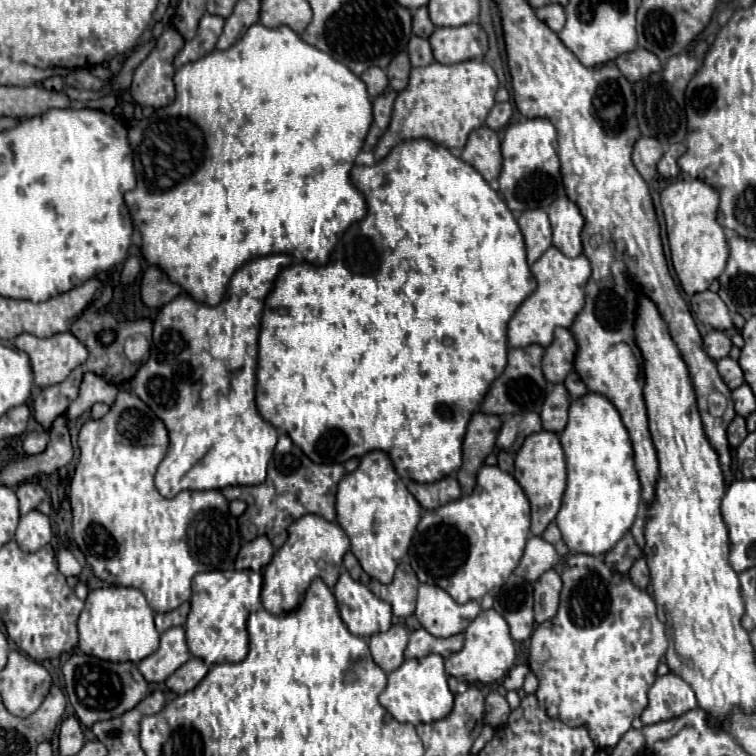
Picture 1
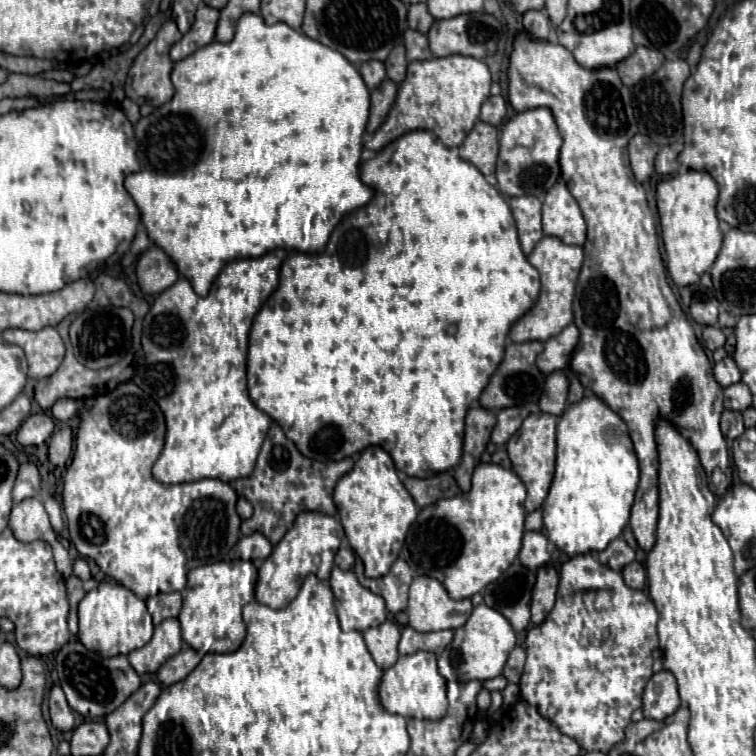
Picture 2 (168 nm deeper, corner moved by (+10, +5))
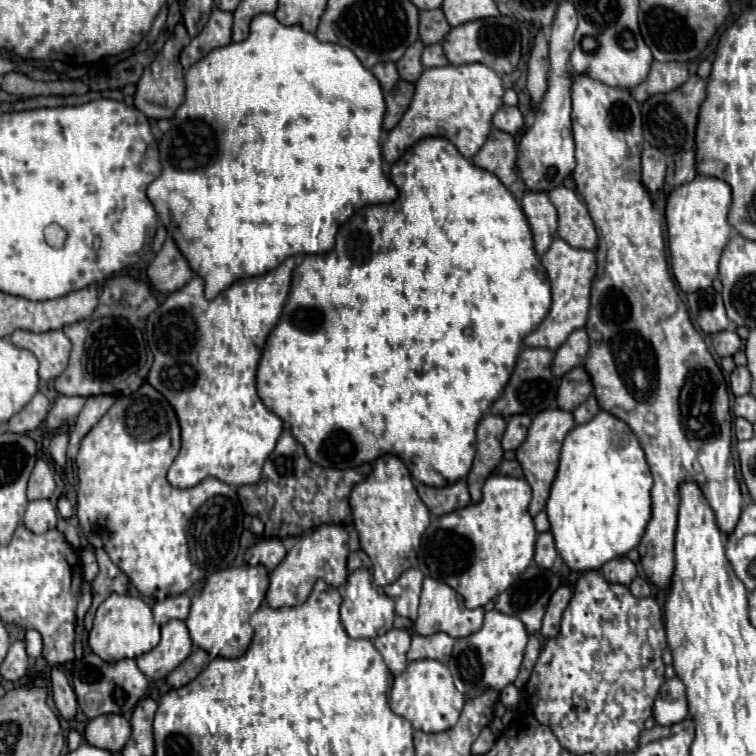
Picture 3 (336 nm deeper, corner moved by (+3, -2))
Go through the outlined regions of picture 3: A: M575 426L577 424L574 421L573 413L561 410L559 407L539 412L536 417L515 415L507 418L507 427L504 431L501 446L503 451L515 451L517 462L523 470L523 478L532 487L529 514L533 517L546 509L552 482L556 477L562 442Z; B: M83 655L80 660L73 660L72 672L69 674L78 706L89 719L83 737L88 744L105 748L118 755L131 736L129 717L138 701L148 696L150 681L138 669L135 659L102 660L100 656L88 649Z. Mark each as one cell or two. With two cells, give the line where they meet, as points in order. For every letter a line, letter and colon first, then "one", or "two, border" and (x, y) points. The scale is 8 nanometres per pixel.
A: two, border (533, 417), (523, 442), (515, 451)
B: two, border (128, 717), (121, 713), (107, 713), (89, 719)

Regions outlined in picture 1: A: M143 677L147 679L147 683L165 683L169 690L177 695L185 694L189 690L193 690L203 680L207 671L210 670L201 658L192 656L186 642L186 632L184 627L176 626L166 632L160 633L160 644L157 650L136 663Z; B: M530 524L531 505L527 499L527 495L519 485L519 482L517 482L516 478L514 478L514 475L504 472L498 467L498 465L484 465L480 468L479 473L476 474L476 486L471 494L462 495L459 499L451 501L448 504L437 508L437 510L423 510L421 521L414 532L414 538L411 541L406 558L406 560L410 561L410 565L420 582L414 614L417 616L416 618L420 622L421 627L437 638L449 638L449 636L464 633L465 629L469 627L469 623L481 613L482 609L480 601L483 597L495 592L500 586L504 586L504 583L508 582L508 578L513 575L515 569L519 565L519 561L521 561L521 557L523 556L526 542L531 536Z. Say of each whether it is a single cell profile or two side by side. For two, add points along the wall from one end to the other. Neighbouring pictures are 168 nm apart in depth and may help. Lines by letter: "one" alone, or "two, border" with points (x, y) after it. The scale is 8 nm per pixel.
A: two, border (192, 656), (178, 668), (165, 682)
B: two, border (420, 583), (430, 583), (442, 587), (459, 603), (470, 599), (479, 601)

